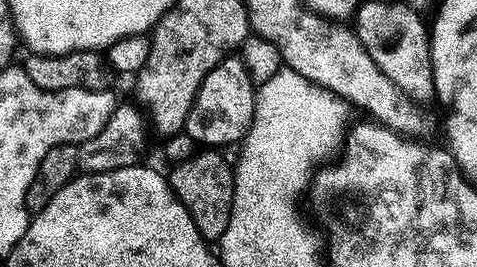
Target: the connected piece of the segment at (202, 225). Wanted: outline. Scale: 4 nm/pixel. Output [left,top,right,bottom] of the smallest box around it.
[168,149,235,241]

